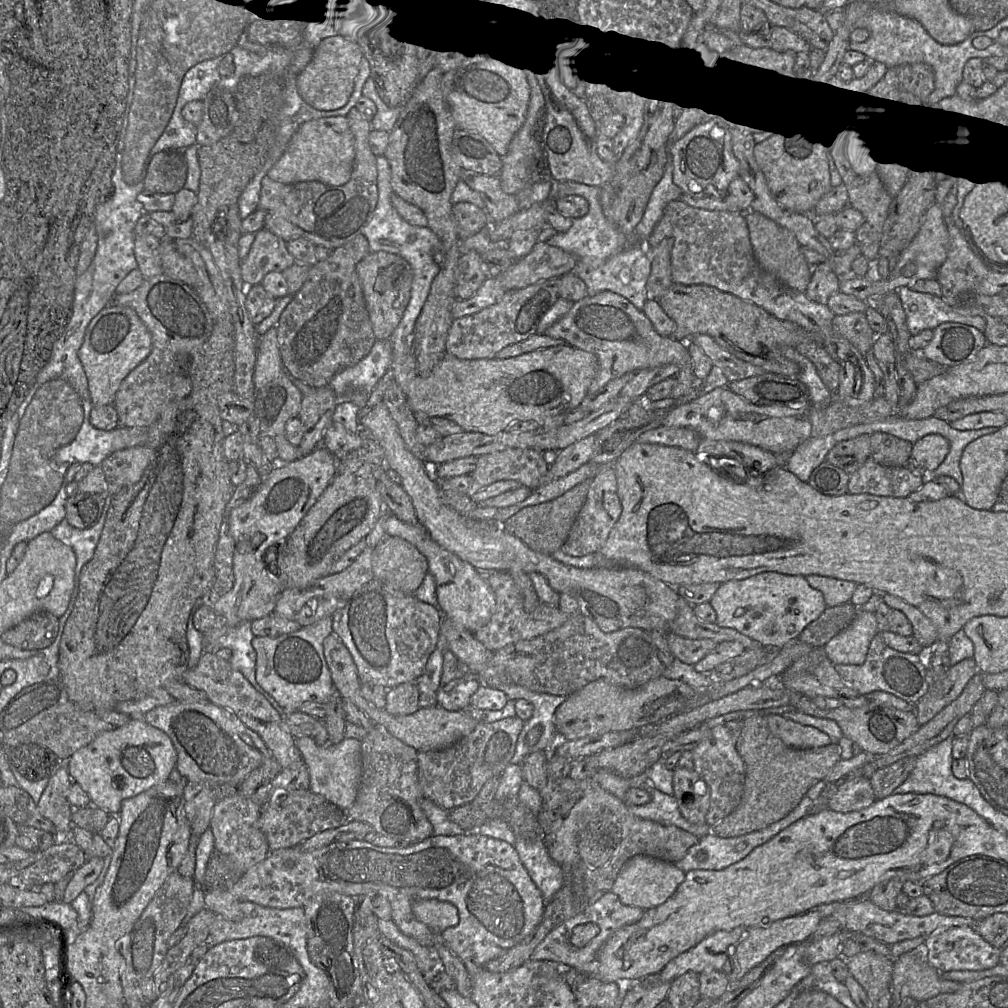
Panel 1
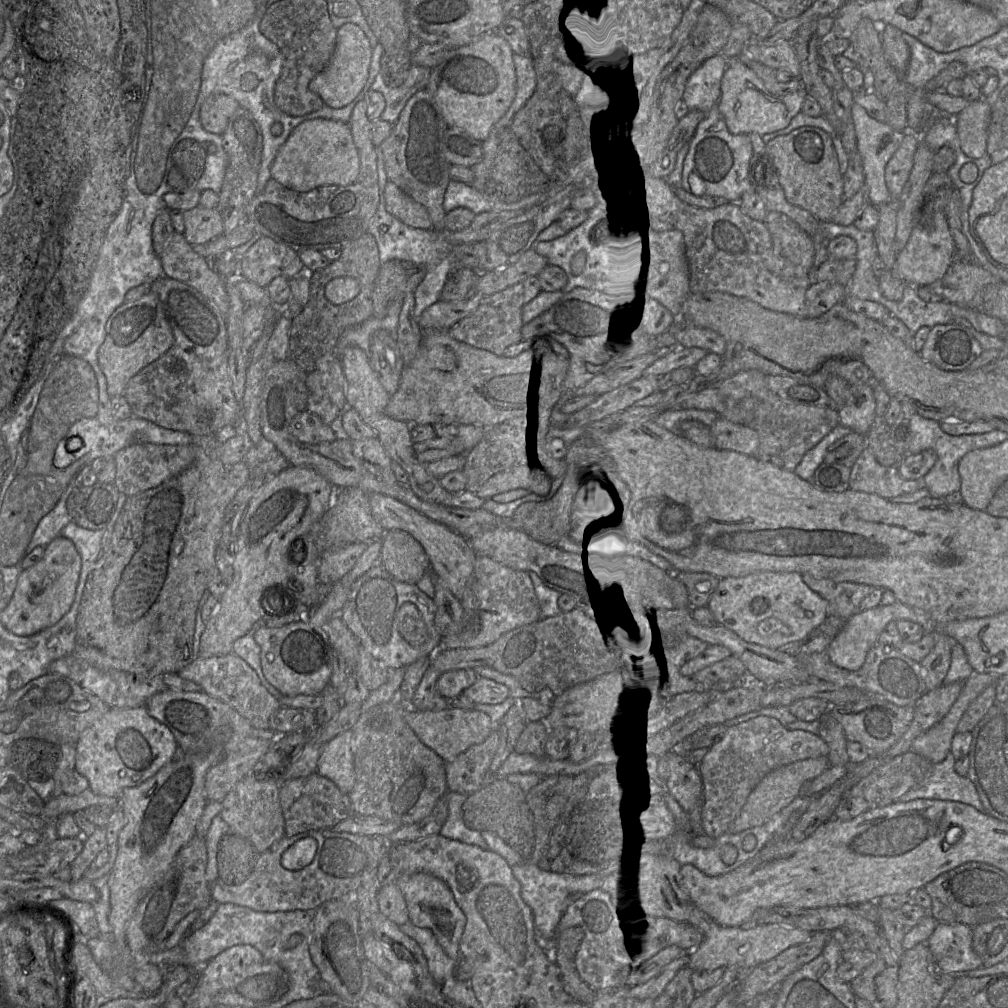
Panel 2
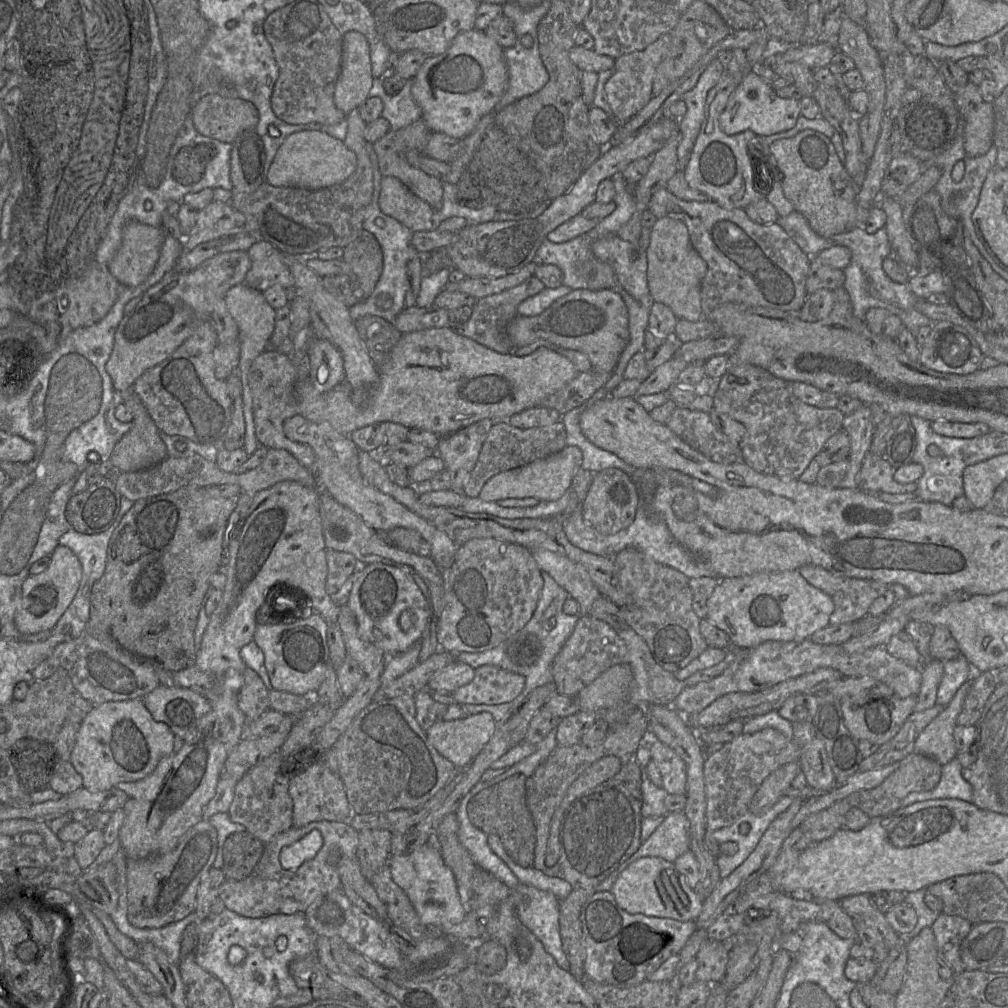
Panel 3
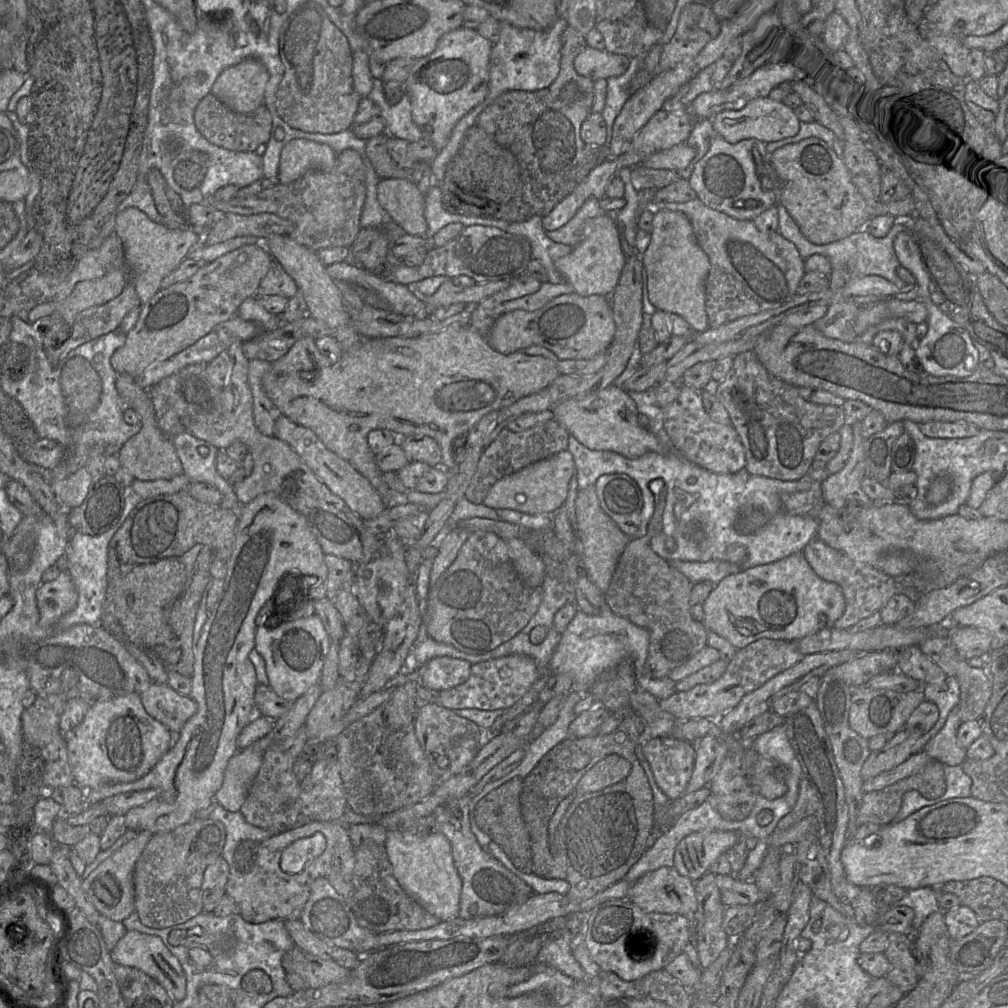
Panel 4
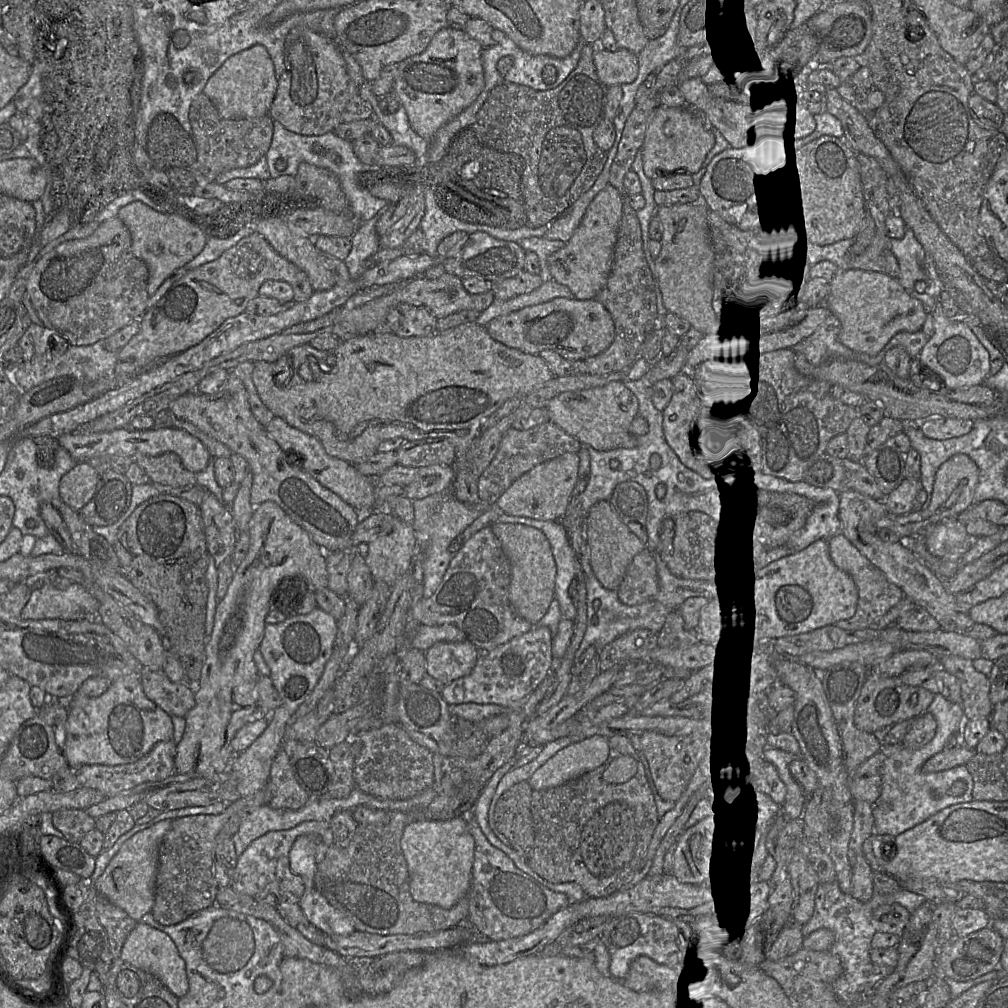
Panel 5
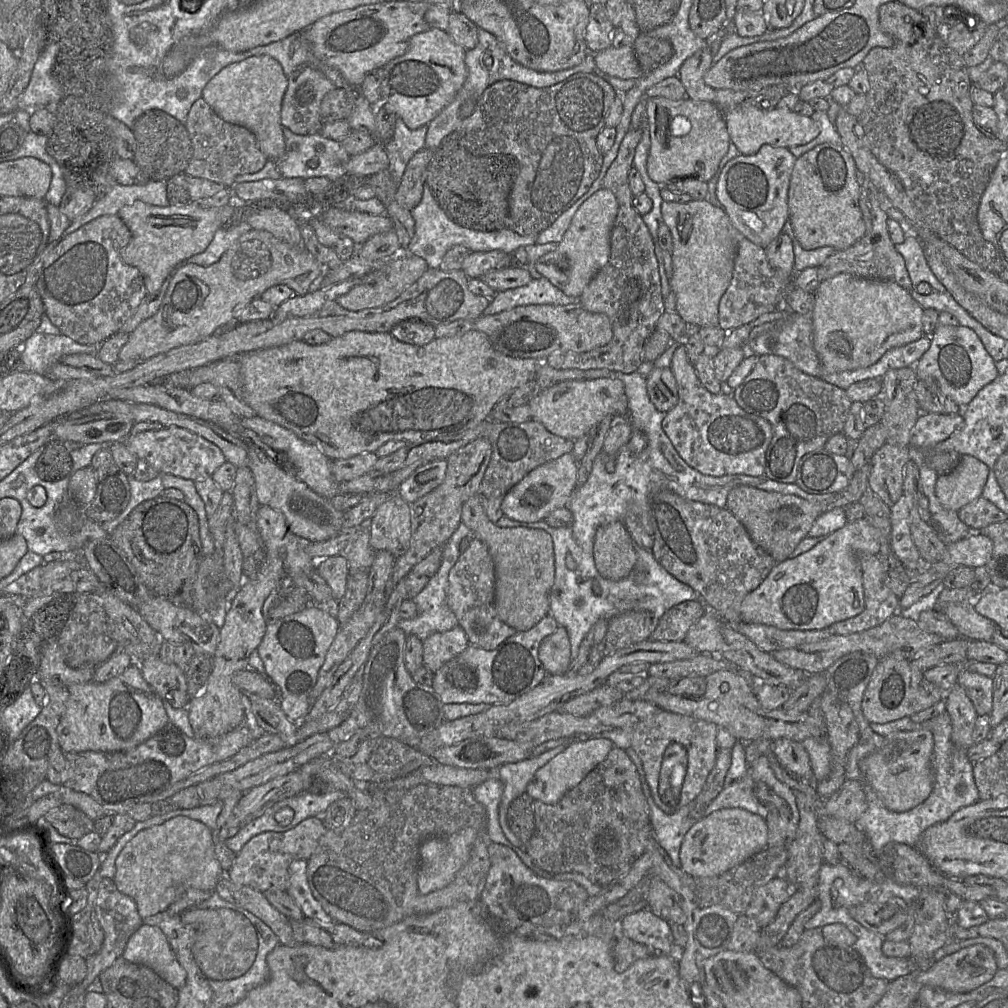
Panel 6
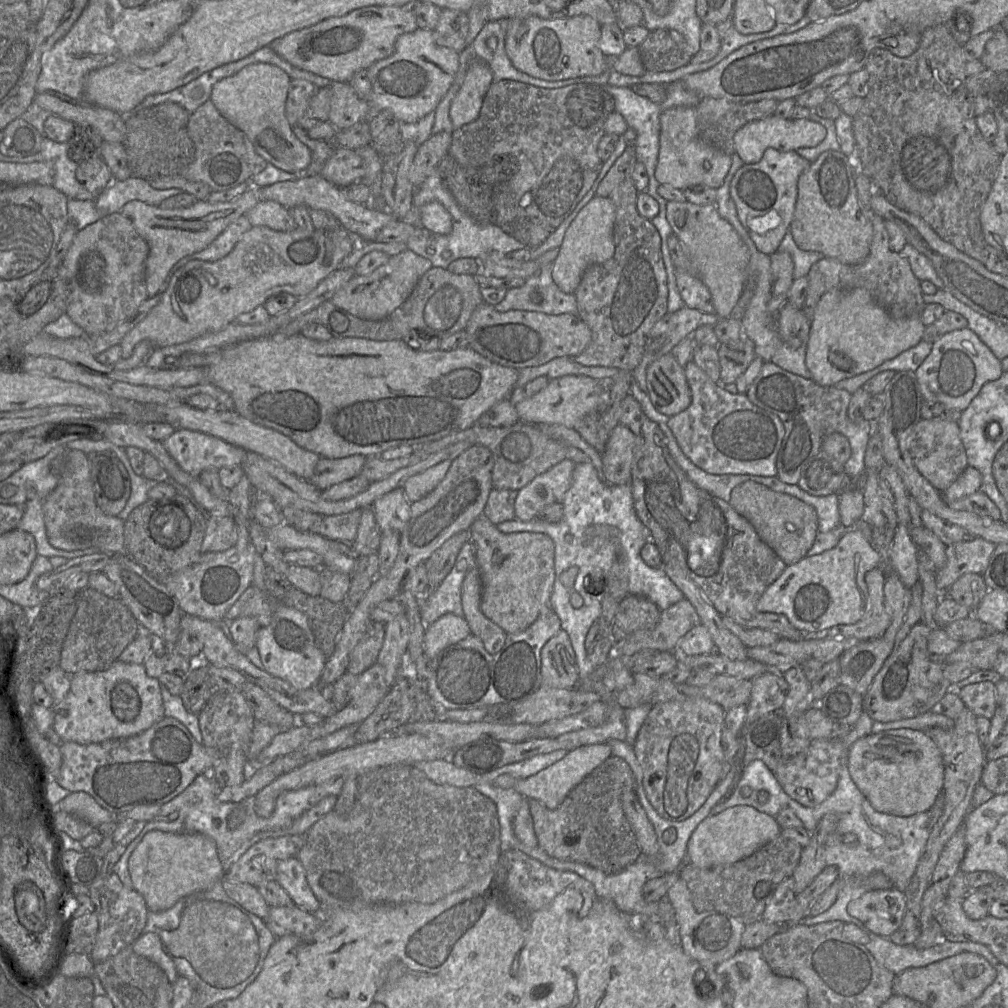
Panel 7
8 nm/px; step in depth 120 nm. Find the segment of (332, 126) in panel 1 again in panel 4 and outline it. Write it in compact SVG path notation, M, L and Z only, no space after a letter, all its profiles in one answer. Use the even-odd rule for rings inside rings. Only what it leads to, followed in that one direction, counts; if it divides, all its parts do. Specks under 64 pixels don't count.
M292 139L281 148L277 183L290 183L308 171L329 172L337 154L326 144L307 139Z

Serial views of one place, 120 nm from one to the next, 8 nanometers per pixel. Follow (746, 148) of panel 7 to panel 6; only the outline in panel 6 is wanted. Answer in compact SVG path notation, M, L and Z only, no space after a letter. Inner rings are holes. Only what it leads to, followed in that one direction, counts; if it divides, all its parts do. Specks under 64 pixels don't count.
M738 107L724 113L724 120L731 141L739 153L746 156L756 154L764 144L781 148L804 145L820 133L820 128L811 117L777 108L761 110L755 107Z

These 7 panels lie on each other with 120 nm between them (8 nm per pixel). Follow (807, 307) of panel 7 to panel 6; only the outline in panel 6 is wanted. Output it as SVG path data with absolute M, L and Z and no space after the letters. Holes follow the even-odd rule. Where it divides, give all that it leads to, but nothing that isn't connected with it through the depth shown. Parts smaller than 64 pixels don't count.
M869 184L869 207L872 221L871 231L866 232L861 239L849 248L835 252L817 268L820 283L838 274L847 273L865 279L893 281L909 292L915 289L909 277L905 260L896 251L890 239L890 234L887 229L888 216L880 207L878 192L878 190Z

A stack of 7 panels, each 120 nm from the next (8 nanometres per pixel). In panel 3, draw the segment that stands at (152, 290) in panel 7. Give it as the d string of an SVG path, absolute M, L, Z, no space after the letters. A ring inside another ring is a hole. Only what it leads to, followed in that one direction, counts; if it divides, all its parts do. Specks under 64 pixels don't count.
M128 221L121 245L108 264L110 274L125 287L143 284L157 265L165 236L163 228Z

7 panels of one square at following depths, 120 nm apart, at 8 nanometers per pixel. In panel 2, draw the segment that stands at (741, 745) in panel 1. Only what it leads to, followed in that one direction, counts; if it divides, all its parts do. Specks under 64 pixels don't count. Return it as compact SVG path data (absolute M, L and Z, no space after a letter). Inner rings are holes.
M827 756L799 760L777 768L768 773L752 790L737 818L730 824L727 832L739 833L764 824L773 815L789 805L802 793L806 781L812 781L830 767Z

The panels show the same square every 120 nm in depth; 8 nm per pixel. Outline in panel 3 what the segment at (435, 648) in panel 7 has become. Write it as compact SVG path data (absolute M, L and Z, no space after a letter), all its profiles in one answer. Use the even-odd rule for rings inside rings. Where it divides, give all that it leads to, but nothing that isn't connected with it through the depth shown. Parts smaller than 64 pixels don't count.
M455 661L437 671L429 680L431 691L447 691L453 694L458 688L469 684L475 676L475 669L460 661Z

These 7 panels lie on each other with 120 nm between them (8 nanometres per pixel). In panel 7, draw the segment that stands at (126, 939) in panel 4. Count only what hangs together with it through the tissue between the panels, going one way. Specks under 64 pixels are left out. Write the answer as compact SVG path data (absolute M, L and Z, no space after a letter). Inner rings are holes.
M142 933L132 944L133 951L155 964L157 964L173 983L178 978L178 973L172 957L164 948L163 942L157 933Z

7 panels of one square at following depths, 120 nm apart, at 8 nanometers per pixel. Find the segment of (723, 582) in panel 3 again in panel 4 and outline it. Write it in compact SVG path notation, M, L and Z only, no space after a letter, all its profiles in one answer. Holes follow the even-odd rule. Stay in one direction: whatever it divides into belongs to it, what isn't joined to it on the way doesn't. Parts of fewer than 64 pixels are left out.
M803 551L782 560L729 575L714 585L704 602L703 623L708 631L728 640L736 649L761 638L797 641L833 624L842 617L846 603L842 588L820 578L807 562Z

